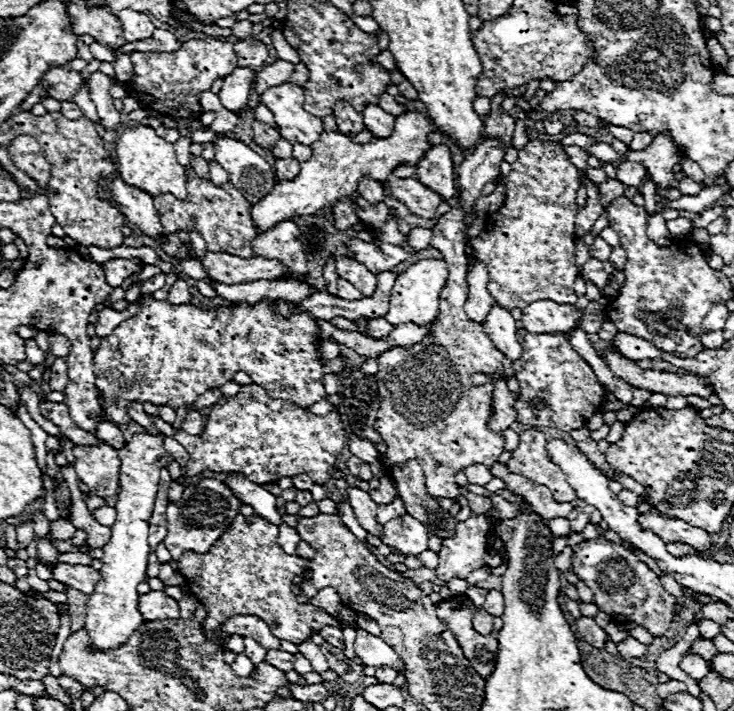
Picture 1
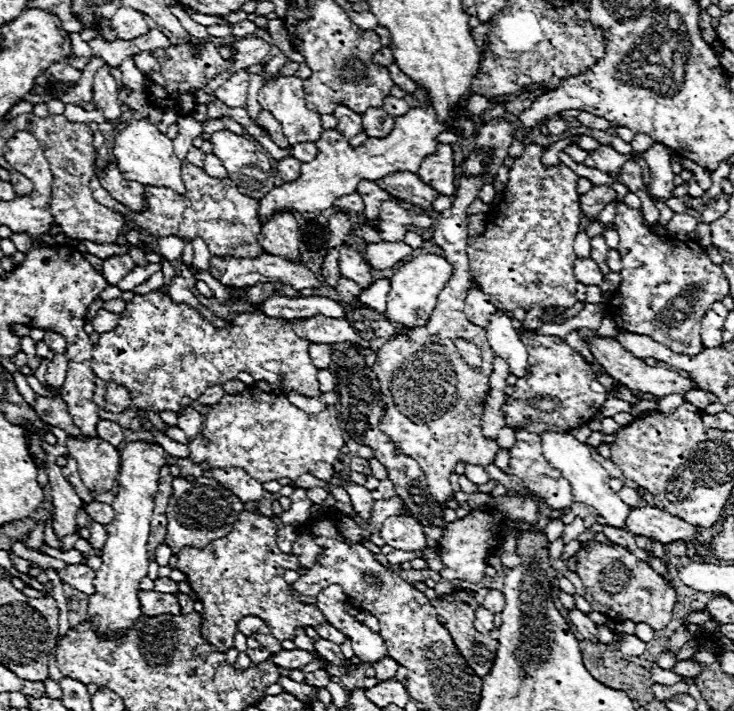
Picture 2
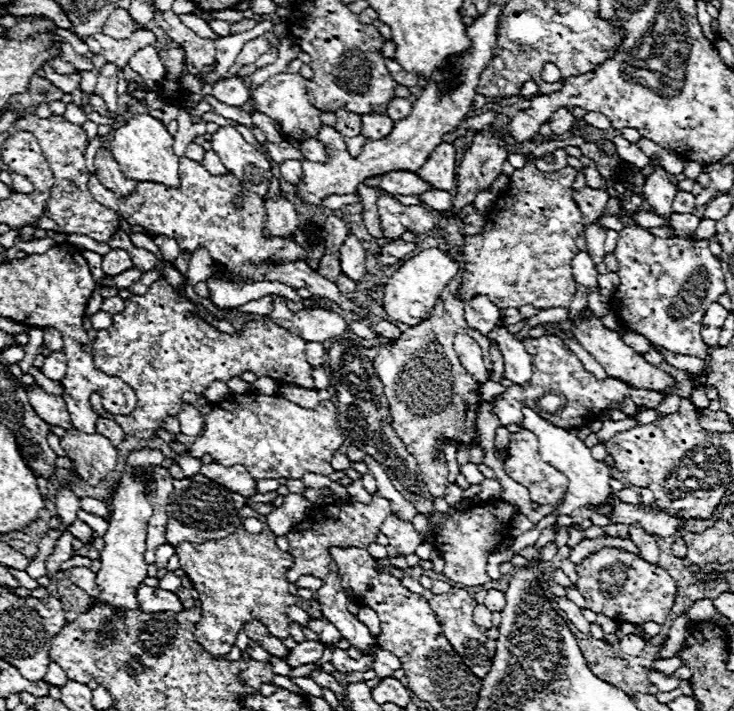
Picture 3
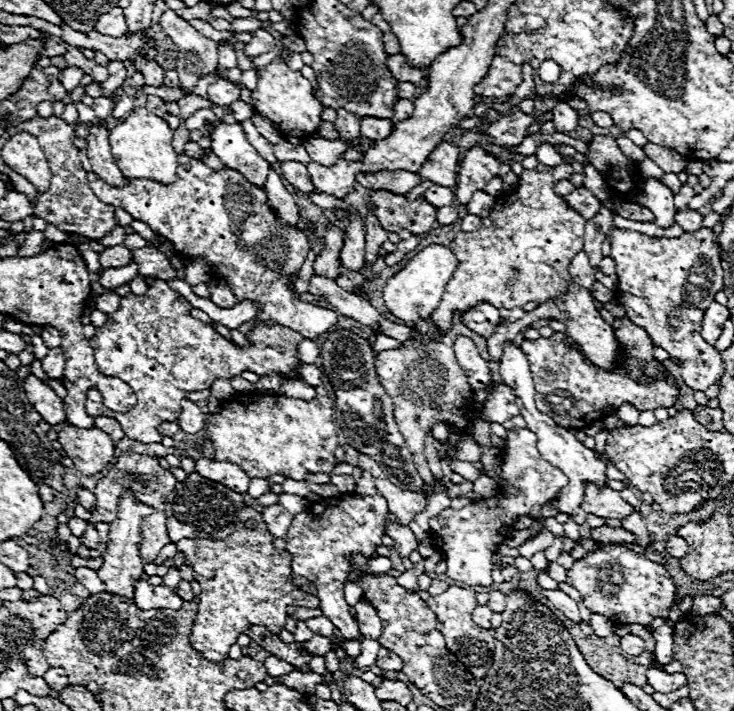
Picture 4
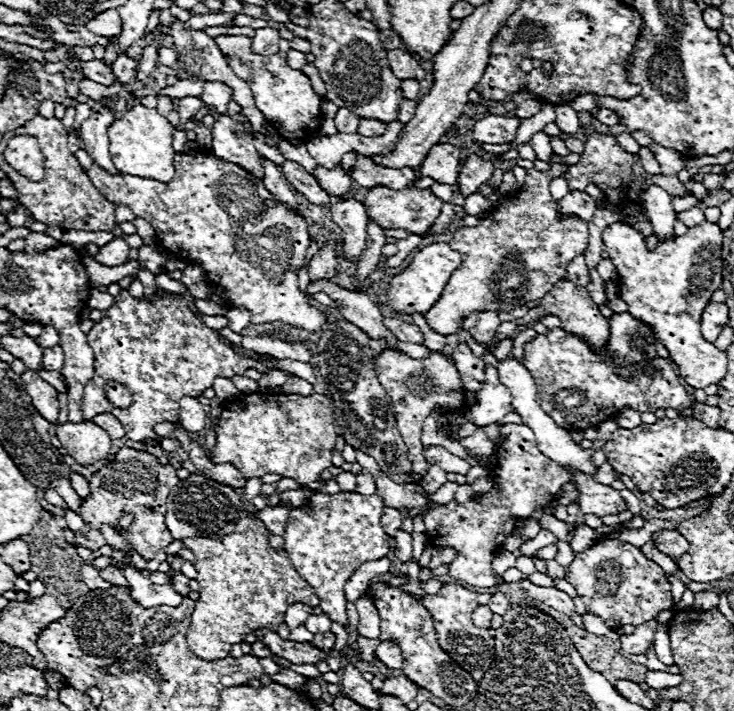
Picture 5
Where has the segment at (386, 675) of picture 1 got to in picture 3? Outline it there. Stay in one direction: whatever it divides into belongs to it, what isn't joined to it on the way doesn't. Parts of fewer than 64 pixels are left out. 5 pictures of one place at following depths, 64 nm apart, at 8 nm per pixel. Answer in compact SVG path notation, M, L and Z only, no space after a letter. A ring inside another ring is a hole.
M380 648L378 654L376 654L376 660L374 660L372 668L374 668L374 672L376 672L378 678L388 678L388 676L392 676L394 670L400 668L400 658L394 656L392 652Z

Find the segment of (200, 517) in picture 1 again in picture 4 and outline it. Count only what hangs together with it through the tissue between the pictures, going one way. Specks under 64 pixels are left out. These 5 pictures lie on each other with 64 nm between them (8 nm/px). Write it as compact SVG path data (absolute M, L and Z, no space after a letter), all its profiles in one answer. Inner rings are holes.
M198 472L188 474L184 482L176 482L174 490L168 494L166 504L166 524L170 542L178 542L182 538L210 538L222 540L236 530L238 510L244 508L244 496L214 482Z

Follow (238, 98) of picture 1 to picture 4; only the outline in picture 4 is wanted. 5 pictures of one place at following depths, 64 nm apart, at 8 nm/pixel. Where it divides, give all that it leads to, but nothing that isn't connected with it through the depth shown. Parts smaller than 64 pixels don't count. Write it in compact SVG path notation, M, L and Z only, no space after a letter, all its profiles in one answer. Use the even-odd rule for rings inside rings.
M216 80L214 84L208 86L208 100L220 108L230 106L234 100L238 100L238 96L240 96L240 88L236 88L228 80Z

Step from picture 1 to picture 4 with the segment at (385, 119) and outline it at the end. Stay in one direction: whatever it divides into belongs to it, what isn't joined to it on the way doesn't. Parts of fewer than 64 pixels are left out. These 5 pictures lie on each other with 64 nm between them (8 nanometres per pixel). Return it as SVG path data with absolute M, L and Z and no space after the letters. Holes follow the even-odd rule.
M364 116L360 118L360 134L372 140L382 140L390 134L392 128L392 120L384 120L384 118L370 118Z

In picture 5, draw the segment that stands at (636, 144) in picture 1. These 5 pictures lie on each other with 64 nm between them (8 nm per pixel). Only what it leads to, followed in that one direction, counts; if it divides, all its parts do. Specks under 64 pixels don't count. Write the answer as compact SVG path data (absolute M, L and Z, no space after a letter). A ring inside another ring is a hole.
M652 144L650 150L654 152L654 156L656 156L656 160L658 160L660 168L662 168L662 172L674 172L674 176L676 176L682 168L686 168L688 160L686 160L684 154L676 152L672 148L664 148L660 144Z

